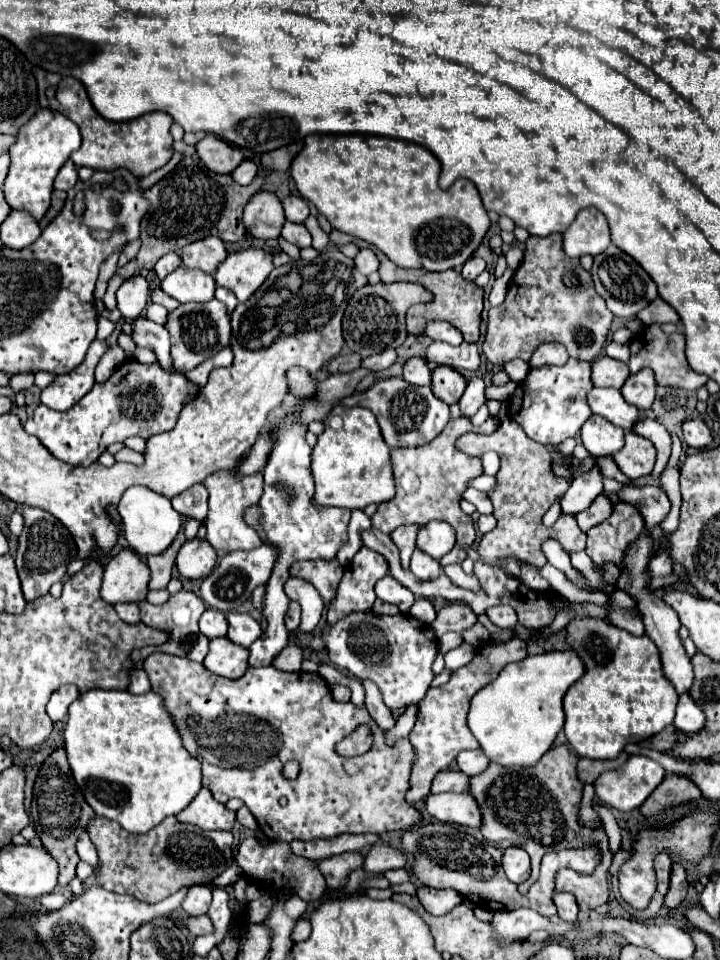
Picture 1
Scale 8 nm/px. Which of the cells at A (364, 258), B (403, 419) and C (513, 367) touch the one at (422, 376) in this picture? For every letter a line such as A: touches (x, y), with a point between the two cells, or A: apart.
A: apart
B: touches (413, 384)
C: apart

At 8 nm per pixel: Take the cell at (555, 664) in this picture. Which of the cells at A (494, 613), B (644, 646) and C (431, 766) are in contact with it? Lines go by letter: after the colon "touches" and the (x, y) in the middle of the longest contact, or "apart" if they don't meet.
A: apart
B: touches (573, 684)
C: touches (481, 689)

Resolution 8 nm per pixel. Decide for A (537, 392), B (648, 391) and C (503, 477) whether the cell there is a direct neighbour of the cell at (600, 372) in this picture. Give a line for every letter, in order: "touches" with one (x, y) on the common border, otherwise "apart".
A: touches (591, 375)
B: touches (625, 381)
C: apart

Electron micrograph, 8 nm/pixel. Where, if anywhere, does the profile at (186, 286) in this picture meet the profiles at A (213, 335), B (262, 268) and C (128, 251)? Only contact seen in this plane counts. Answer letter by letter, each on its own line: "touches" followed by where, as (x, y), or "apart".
A: touches (198, 302)
B: touches (214, 280)
C: apart

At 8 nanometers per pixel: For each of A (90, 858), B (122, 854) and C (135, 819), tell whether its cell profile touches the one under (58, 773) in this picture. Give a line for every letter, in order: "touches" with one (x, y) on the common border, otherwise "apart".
A: touches (76, 846)
B: touches (88, 823)
C: touches (76, 783)

